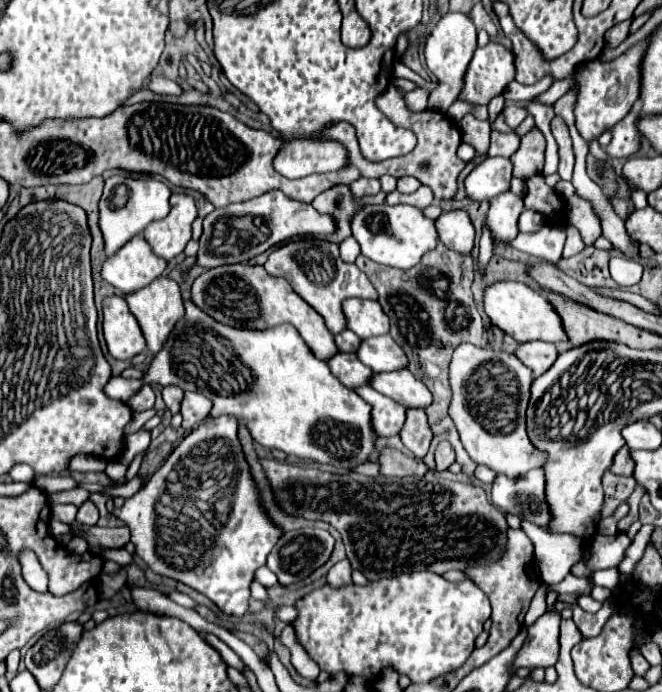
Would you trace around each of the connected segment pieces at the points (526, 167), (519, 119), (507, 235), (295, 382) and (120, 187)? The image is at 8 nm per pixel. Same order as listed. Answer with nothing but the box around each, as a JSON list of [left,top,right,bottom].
[[510,130,546,178],[504,104,528,128],[486,190,524,244],[104,300,376,468],[100,176,170,254]]

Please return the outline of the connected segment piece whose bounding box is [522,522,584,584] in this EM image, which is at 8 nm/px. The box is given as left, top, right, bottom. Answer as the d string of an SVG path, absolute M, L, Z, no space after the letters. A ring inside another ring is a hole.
M522 522L522 530L534 542L534 570L546 584L562 582L584 554L584 544L576 536L546 532L542 526L532 522Z

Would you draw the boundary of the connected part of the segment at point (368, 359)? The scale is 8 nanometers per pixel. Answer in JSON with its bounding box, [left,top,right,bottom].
[356,334,408,372]

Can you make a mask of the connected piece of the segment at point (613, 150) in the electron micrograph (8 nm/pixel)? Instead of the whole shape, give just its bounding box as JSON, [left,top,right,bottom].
[606,112,640,158]

